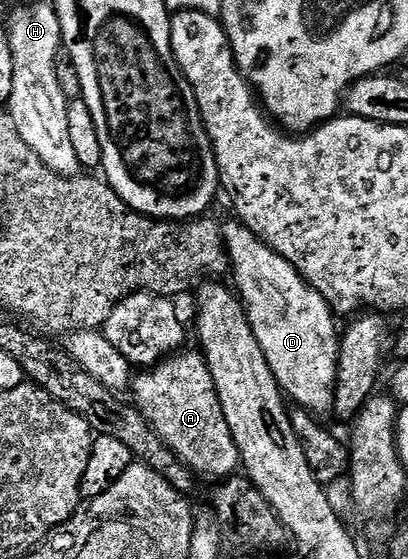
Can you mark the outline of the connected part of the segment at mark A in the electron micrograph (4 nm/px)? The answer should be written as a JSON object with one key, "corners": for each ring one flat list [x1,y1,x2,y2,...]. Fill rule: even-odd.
{"corners":[[198,351,171,354,154,368,136,373,130,383,132,401,160,438,196,475,228,479,240,467,238,447,219,402,214,378]]}

